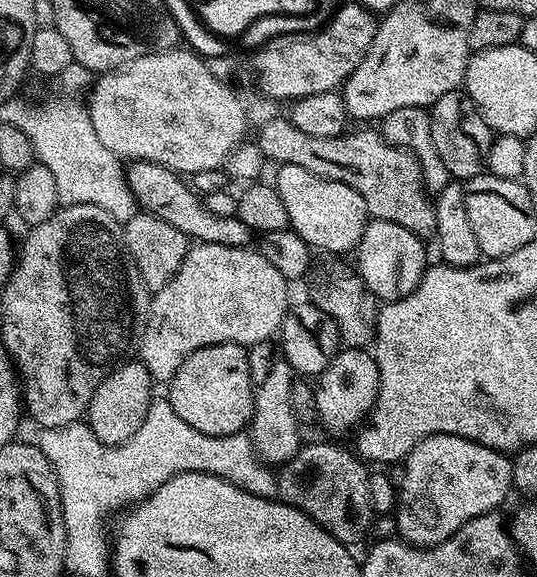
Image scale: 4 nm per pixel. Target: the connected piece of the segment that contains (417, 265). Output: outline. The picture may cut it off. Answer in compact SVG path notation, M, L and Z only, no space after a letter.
M380 218L368 221L357 247L357 273L377 299L383 302L401 300L419 286L428 268L427 250L423 246L426 246L424 239L409 232L409 228L401 228L401 224L389 224L389 220Z

